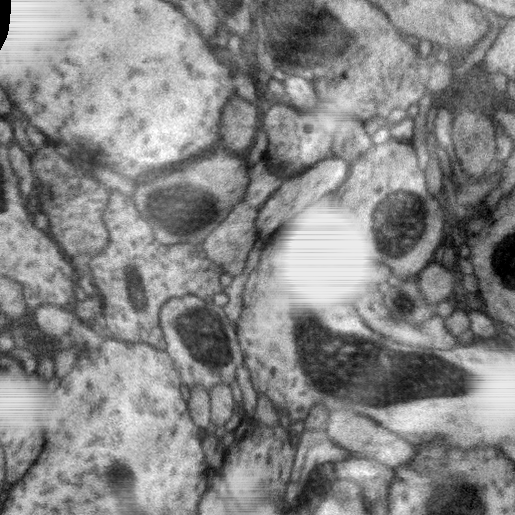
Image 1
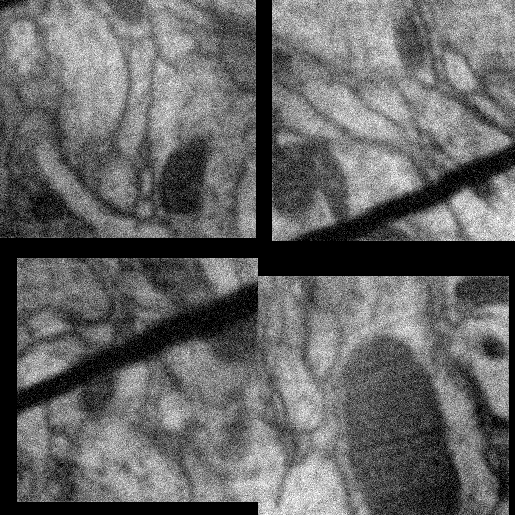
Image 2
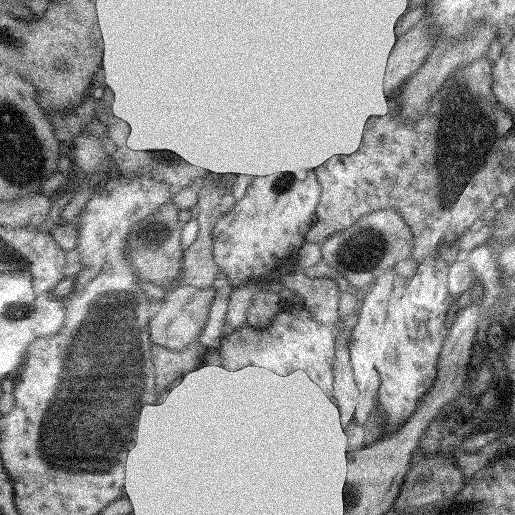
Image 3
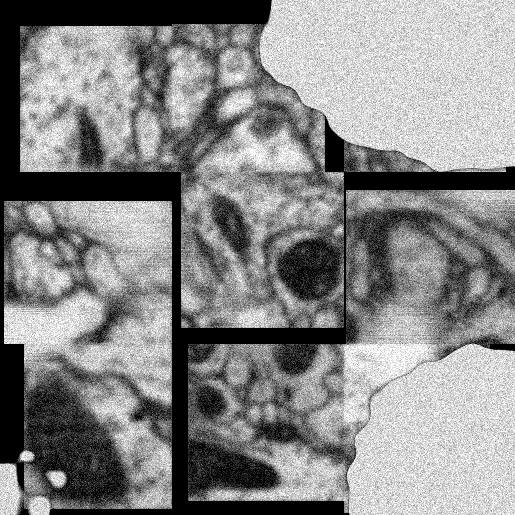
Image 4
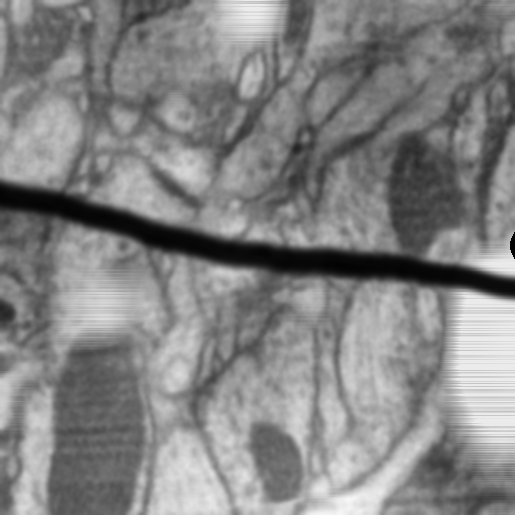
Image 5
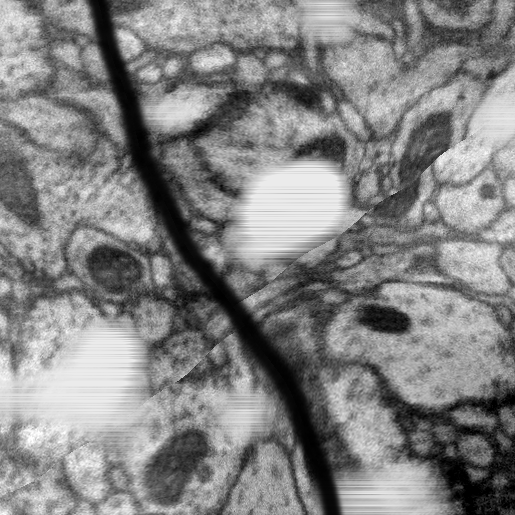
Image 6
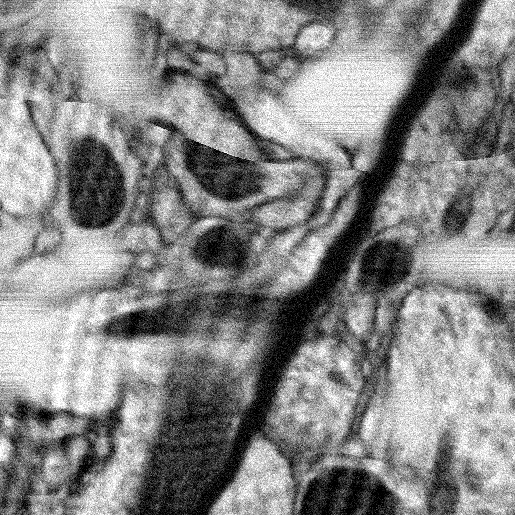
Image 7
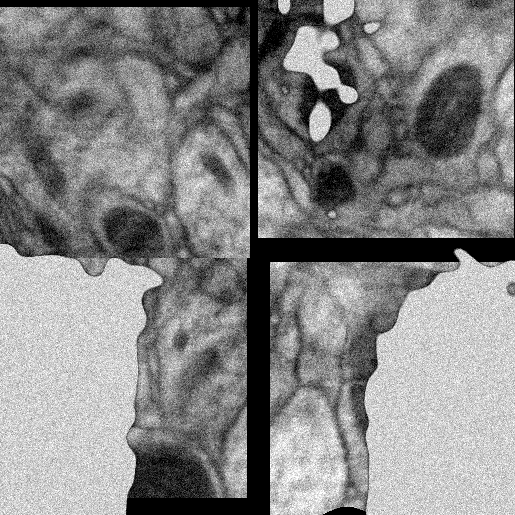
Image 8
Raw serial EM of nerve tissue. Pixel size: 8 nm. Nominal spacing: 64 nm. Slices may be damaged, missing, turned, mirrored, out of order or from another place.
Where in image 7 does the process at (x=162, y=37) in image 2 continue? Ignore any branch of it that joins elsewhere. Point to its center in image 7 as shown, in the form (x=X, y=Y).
(x=358, y=309)

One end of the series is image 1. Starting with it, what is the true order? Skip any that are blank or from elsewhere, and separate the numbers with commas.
1, 4, 7, 8, 6, 3, 5, 2

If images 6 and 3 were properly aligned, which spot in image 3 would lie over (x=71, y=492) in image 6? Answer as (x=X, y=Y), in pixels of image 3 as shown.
(x=373, y=412)

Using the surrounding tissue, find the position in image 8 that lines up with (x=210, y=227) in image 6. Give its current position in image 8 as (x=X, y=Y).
(x=271, y=154)

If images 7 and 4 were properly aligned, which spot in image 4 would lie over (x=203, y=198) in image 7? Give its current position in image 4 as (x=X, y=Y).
(x=214, y=361)

